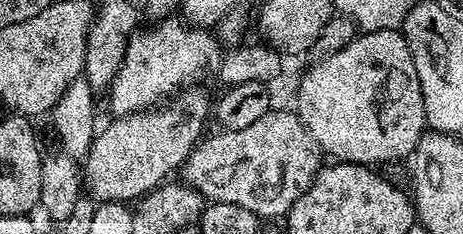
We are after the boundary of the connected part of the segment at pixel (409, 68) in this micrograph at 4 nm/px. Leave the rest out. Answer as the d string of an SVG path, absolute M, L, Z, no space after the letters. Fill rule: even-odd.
M371 30L358 33L353 42L347 44L347 48L339 48L339 52L314 61L312 64L314 66L302 76L301 83L297 86L295 113L298 120L307 128L307 132L311 132L313 139L319 143L322 151L328 157L330 154L330 159L339 162L357 162L360 166L370 168L376 167L378 165L376 162L393 162L396 158L408 159L419 144L421 135L425 133L427 127L425 125L425 109L423 108L423 92L419 84L419 72L415 72L415 60L411 56L411 48L407 48L407 40L400 30Z

